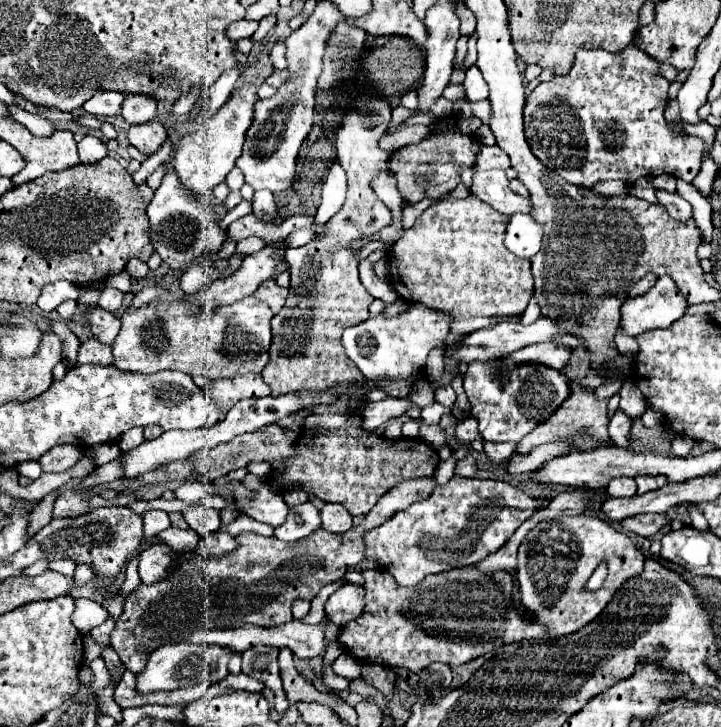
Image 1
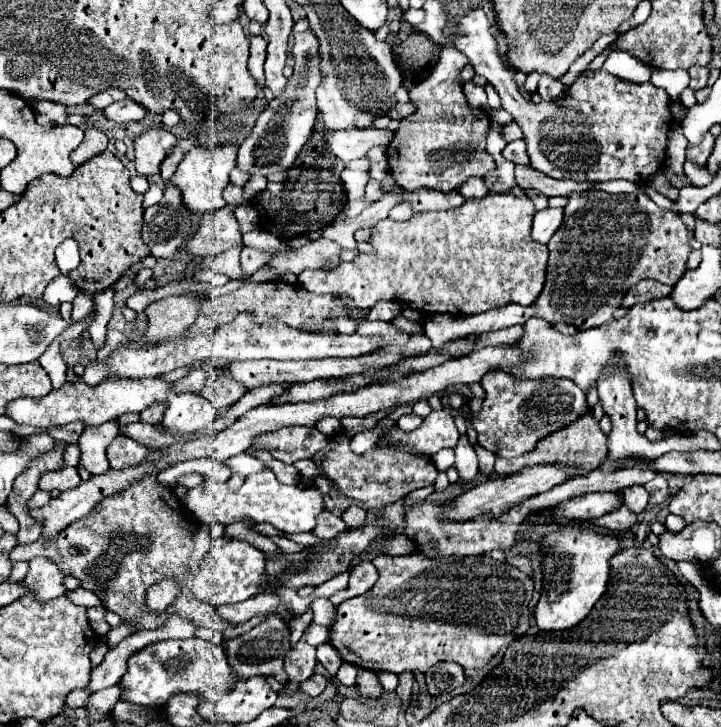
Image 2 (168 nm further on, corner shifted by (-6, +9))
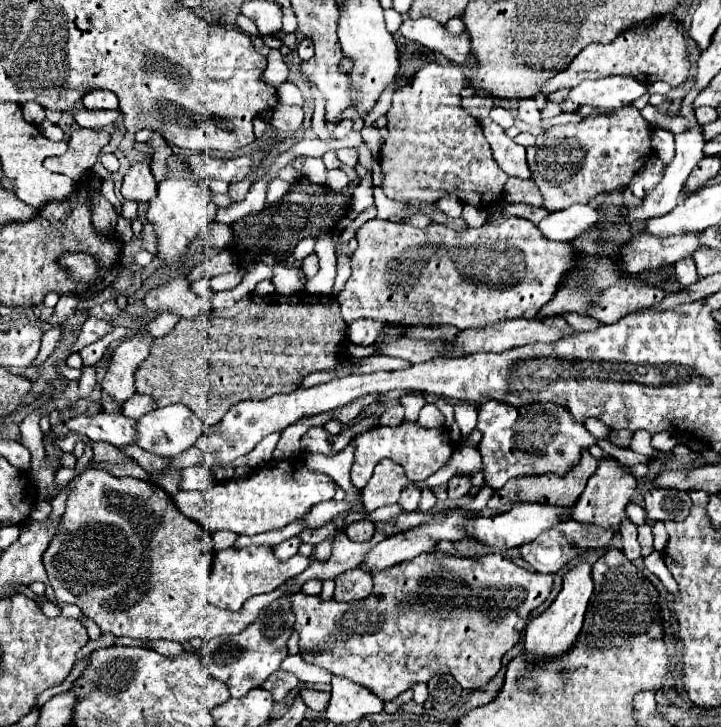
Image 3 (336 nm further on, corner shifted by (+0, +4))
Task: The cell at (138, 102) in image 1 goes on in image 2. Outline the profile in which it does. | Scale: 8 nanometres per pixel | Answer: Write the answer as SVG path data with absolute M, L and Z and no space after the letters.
M123 99L123 101L111 103L109 107L103 109L103 113L105 113L105 117L107 117L109 121L113 121L113 123L123 123L123 125L127 125L129 121L141 121L141 119L145 119L145 115L147 115L147 111L145 111L141 105L133 103L131 99Z

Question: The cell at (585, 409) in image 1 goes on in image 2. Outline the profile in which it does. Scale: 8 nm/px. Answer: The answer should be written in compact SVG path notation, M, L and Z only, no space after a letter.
M585 415L571 423L565 429L555 431L553 435L547 435L545 439L539 441L539 445L515 459L497 459L495 463L495 475L515 475L521 473L521 469L533 467L533 465L545 465L545 463L565 463L567 467L573 467L575 473L571 477L585 477L591 471L595 471L603 461L607 459L607 435L601 433L599 423L593 419L593 415Z

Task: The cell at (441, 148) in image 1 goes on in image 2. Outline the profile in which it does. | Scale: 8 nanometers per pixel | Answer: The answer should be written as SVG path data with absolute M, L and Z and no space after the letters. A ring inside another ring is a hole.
M445 47L433 71L409 91L415 111L401 119L387 147L391 175L405 191L437 189L447 193L459 189L469 177L485 177L493 171L493 157L485 149L491 117L487 111L471 107L463 95L461 71L467 65L471 63L465 55L453 47ZM423 95L431 95L431 99Z

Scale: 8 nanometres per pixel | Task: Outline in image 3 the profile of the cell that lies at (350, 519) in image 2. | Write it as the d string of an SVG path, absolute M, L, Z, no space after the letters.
M359 520L359 522L353 522L345 528L345 534L353 540L353 542L365 542L373 536L375 528L373 528L373 522L369 520Z

